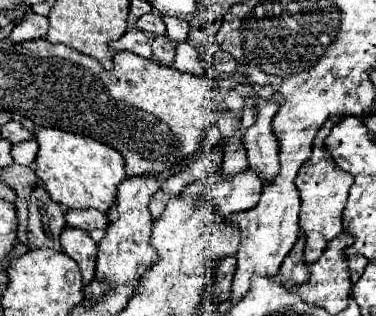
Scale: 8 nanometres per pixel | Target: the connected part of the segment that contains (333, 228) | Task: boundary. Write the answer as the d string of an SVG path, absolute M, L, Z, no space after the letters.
M328 123L328 127L324 127L324 131L320 131L320 135L316 135L312 157L308 159L308 163L304 163L304 167L300 167L300 175L296 177L296 187L298 187L300 199L302 199L298 225L300 225L300 229L306 237L306 247L304 247L304 263L306 265L320 259L324 247L336 235L342 233L342 211L344 211L344 205L346 205L348 187L352 185L352 177L348 173L340 171L332 163L332 157L322 147L322 143L328 137L328 131L332 129L332 125L334 123Z

